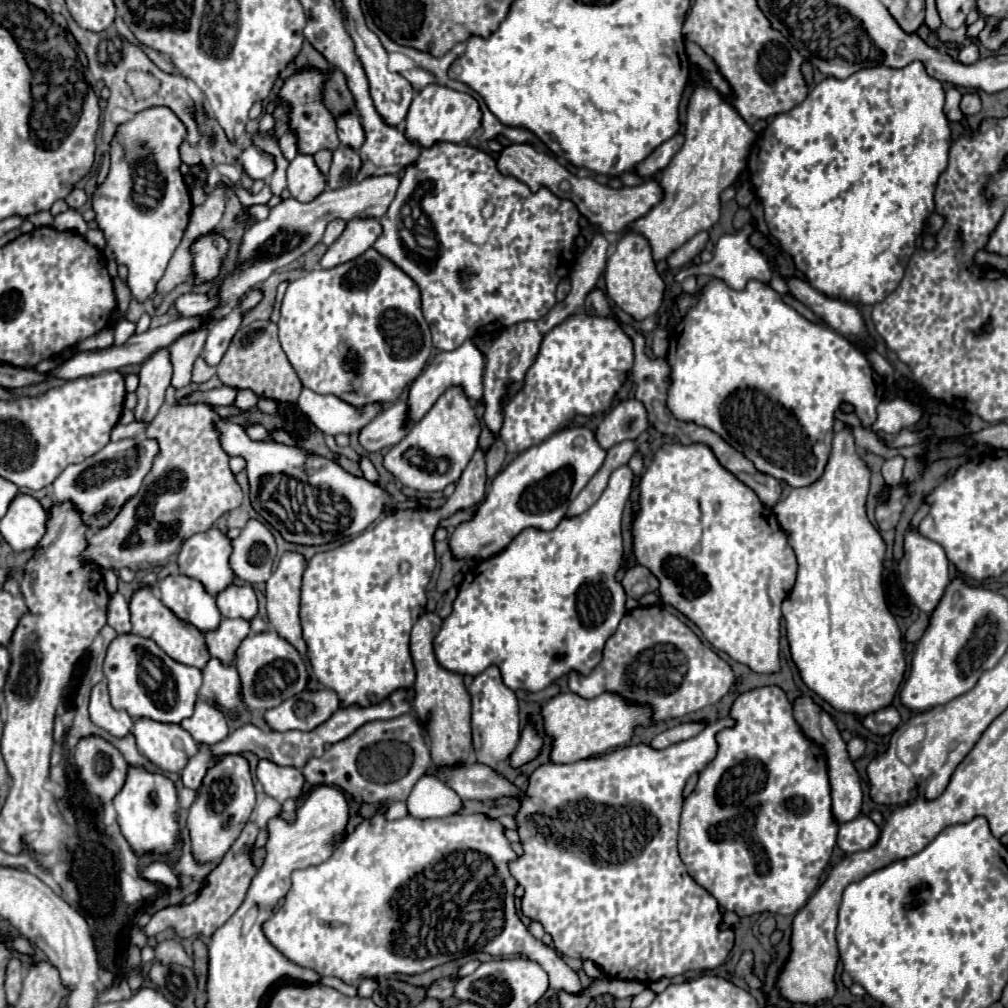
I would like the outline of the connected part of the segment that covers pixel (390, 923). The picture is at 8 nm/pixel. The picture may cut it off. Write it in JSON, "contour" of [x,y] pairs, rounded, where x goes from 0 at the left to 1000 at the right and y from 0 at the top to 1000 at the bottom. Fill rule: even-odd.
{"contour":[[[374,807],[366,813],[362,813],[348,828],[342,830],[342,834],[330,844],[330,848],[318,856],[318,858],[311,858],[305,862],[297,862],[289,868],[289,882],[285,886],[285,894],[283,898],[261,918],[263,930],[291,955],[299,957],[299,959],[307,959],[311,963],[314,963],[316,967],[330,967],[336,969],[338,973],[342,973],[344,977],[356,977],[360,971],[366,969],[378,969],[378,967],[390,967],[390,965],[402,965],[402,967],[414,967],[414,965],[422,965],[434,957],[439,957],[443,953],[449,951],[457,951],[463,945],[485,945],[489,949],[501,949],[501,947],[521,947],[527,953],[533,953],[543,965],[545,965],[545,977],[547,981],[553,983],[564,983],[564,985],[574,985],[576,983],[576,973],[570,967],[568,961],[564,961],[559,951],[553,947],[553,943],[549,939],[543,939],[539,934],[531,932],[523,918],[515,912],[515,906],[511,902],[511,882],[513,882],[513,874],[509,872],[509,868],[505,866],[505,856],[513,852],[511,844],[507,842],[507,836],[503,834],[501,826],[499,826],[499,818],[493,813],[487,813],[483,809],[447,809],[447,811],[439,811],[439,813],[410,813],[408,809],[404,809],[402,813],[392,813],[392,814],[384,814],[380,807]]]}

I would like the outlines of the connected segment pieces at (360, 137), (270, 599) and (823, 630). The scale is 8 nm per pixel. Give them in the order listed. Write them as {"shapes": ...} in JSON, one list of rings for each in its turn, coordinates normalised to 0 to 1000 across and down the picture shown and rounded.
{"shapes":[[[[344,110],[334,118],[334,136],[340,144],[356,148],[362,140],[362,132],[358,130],[358,118],[354,118],[352,110]]],[[[283,547],[277,555],[277,561],[275,564],[271,566],[271,570],[267,572],[265,576],[265,612],[267,612],[267,618],[269,622],[281,632],[285,634],[287,638],[291,638],[291,642],[303,650],[305,642],[303,642],[303,636],[301,636],[301,630],[299,630],[299,618],[297,618],[297,588],[299,588],[299,572],[301,572],[301,566],[303,566],[303,553],[299,549],[293,549],[293,547]]],[[[838,424],[826,432],[824,449],[814,475],[803,483],[785,485],[785,489],[767,503],[775,525],[781,527],[781,537],[787,543],[793,559],[789,582],[783,594],[777,598],[785,652],[805,686],[809,686],[828,703],[846,709],[862,709],[874,701],[880,701],[898,670],[894,626],[888,612],[882,608],[876,590],[878,539],[872,527],[860,515],[858,507],[862,473],[864,465],[850,449],[846,428],[844,424]]]]}

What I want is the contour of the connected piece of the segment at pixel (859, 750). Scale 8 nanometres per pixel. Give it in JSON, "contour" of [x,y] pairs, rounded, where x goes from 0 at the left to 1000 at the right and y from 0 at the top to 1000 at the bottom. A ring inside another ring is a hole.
{"contour":[[[844,733],[842,737],[840,737],[840,747],[842,747],[842,751],[846,753],[846,755],[850,755],[854,749],[857,748],[859,739],[856,737],[856,733]]]}

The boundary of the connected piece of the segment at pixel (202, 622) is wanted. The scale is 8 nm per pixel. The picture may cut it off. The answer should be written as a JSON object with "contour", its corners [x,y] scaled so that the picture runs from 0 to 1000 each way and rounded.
{"contour":[[[164,572],[156,578],[156,592],[176,614],[191,620],[199,628],[213,626],[219,618],[219,606],[215,606],[213,592],[189,572]]]}

